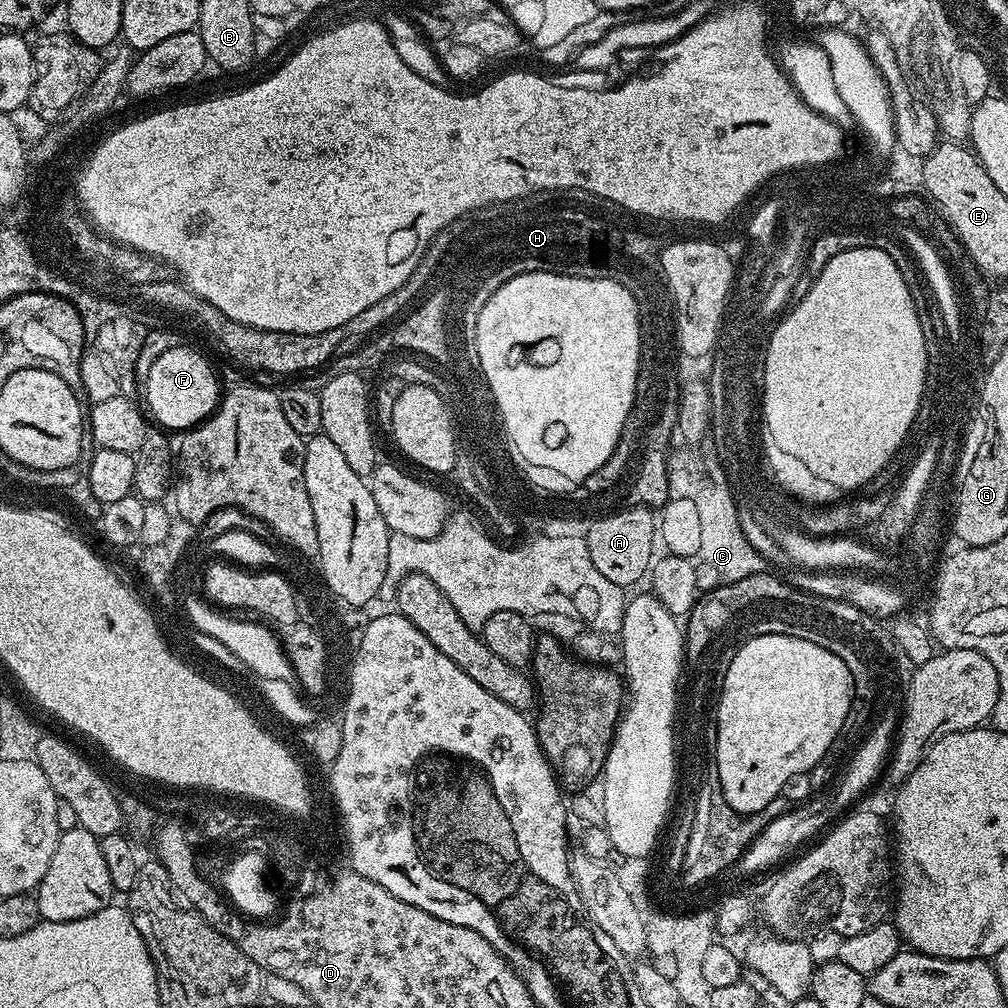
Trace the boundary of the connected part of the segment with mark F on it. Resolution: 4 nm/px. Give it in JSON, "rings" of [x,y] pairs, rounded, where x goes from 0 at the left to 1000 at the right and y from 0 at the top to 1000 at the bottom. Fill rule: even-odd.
{"rings":[[[180,343],[173,347],[165,347],[153,363],[149,363],[149,371],[141,379],[142,396],[147,396],[146,408],[151,408],[150,416],[156,417],[164,426],[179,425],[187,427],[206,416],[216,404],[220,393],[220,385],[214,382],[214,373],[202,353],[197,353],[190,345]]]}

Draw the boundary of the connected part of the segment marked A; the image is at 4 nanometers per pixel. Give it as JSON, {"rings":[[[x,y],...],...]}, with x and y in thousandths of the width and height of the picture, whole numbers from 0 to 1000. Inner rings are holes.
{"rings":[[[623,502],[620,505],[620,508],[608,507],[598,519],[591,517],[590,523],[581,531],[585,554],[589,562],[593,562],[593,569],[616,581],[633,578],[635,570],[644,566],[649,556],[647,536],[649,540],[653,532],[652,517],[643,504]]]}

